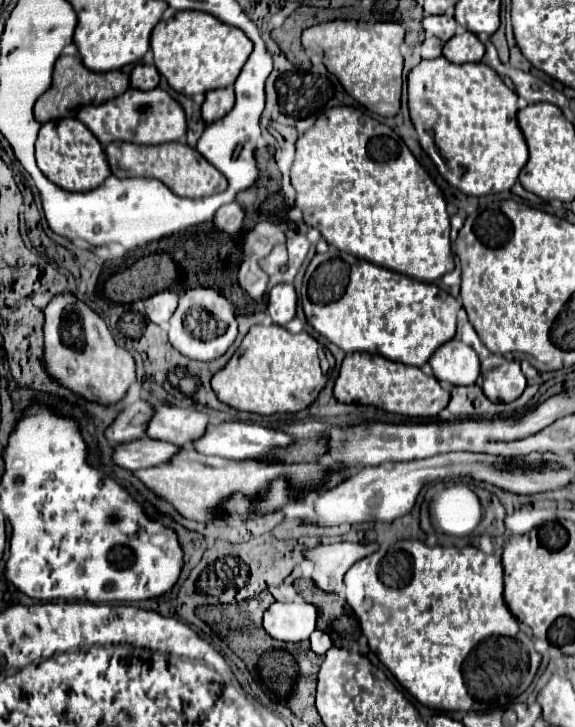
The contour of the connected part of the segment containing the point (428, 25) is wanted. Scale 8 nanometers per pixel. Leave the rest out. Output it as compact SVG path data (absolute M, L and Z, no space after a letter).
M441 14L441 16L427 16L423 20L423 28L427 34L437 36L441 42L447 42L455 32L457 32L457 22L451 14Z

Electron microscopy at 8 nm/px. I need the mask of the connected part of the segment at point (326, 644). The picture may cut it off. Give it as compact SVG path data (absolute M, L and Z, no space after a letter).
M315 630L315 632L311 634L309 642L311 642L311 650L313 650L315 654L325 654L325 652L331 648L330 636L327 636L327 634L321 632L321 630Z

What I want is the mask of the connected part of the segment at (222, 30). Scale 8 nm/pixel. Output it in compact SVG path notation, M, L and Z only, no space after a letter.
M183 10L153 28L151 50L155 54L155 66L167 78L169 86L185 96L193 96L231 86L249 58L253 42L239 28L227 26L207 12Z

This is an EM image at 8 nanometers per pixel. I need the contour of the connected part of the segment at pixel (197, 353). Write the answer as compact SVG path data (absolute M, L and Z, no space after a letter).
M195 286L181 298L175 314L169 320L169 340L183 356L209 362L223 356L237 338L237 320L231 302L215 288Z

